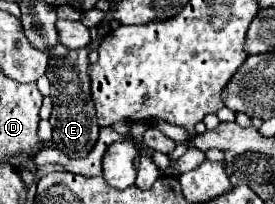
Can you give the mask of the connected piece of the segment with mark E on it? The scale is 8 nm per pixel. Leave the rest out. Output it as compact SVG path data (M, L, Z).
M87 48L69 52L63 58L51 58L47 76L51 80L51 100L53 100L53 112L51 112L51 128L53 128L53 142L61 152L65 152L69 158L85 158L97 138L99 138L99 124L95 116L95 104L91 98L91 80L87 74Z

